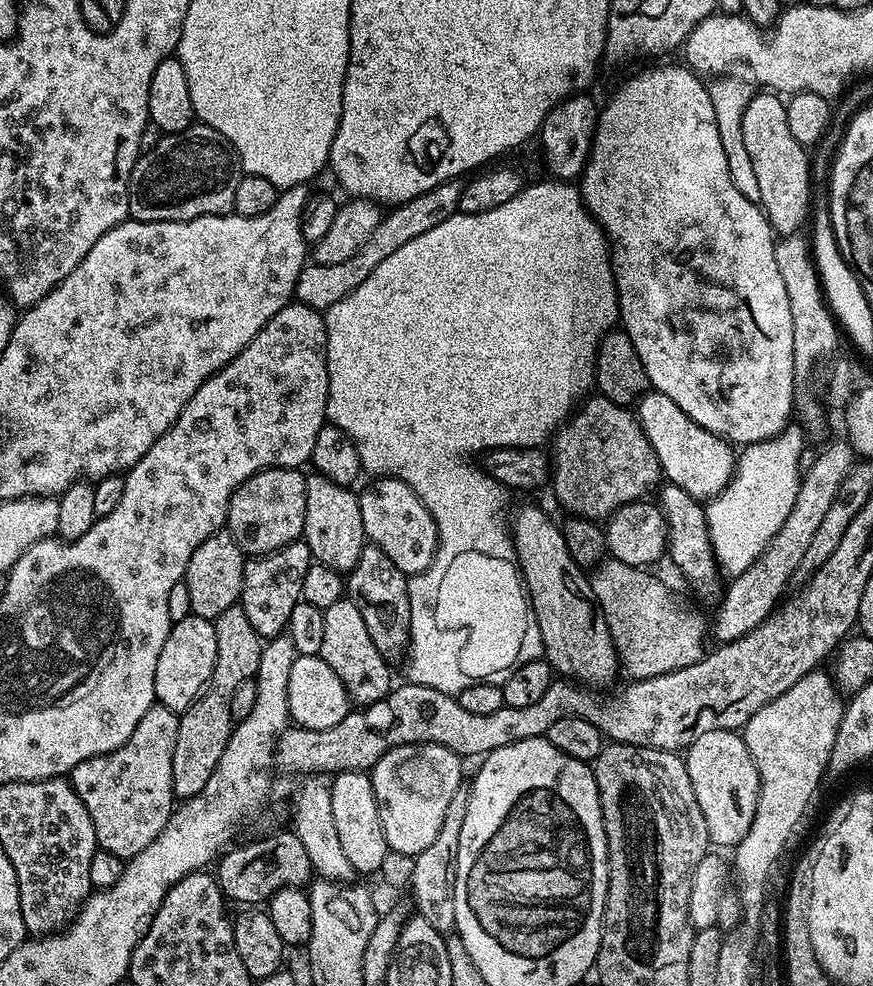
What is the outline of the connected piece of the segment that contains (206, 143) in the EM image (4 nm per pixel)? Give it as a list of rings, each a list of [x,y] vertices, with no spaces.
[[[193,122],[186,130],[161,135],[158,146],[154,146],[154,150],[140,153],[140,157],[136,160],[136,165],[130,174],[130,182],[128,183],[129,217],[134,220],[141,220],[142,222],[178,222],[179,220],[193,220],[194,218],[202,218],[203,216],[222,216],[231,213],[234,209],[234,194],[238,191],[238,182],[241,175],[240,157],[232,149],[232,144],[226,142],[226,138],[222,138],[222,134],[218,134],[218,130],[214,130],[210,126],[199,122]]]

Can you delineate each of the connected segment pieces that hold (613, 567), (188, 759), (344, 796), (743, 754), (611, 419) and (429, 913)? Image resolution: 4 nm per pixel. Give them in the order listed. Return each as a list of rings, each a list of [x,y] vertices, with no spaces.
[[[608,558],[591,573],[594,599],[608,622],[619,663],[632,680],[645,680],[690,666],[706,655],[706,620],[692,608],[683,608],[672,592],[644,568],[632,568]]]
[[[239,606],[226,610],[214,623],[218,638],[218,658],[214,662],[210,686],[205,688],[180,716],[178,742],[174,742],[172,794],[180,802],[199,797],[206,782],[210,782],[210,774],[214,774],[218,758],[222,758],[222,750],[226,750],[226,742],[234,727],[230,714],[232,692],[238,690],[242,682],[255,677],[260,661],[262,638],[256,633],[254,626],[250,626],[246,610]]]
[[[367,771],[363,772],[338,772],[331,777],[332,786],[332,809],[334,810],[334,827],[338,830],[338,838],[342,845],[342,850],[346,854],[346,859],[350,861],[350,866],[354,866],[357,874],[364,872],[379,873],[382,860],[390,850],[386,842],[386,834],[382,830],[380,821],[380,807],[374,794],[372,777]]]
[[[723,728],[722,730],[706,730],[686,749],[686,763],[690,782],[694,786],[694,798],[698,798],[698,806],[702,806],[702,818],[706,818],[708,839],[713,845],[728,844],[734,846],[750,830],[750,822],[754,822],[754,814],[758,806],[760,779],[754,766],[754,758],[746,746],[743,735],[739,731]]]
[[[592,394],[587,397],[569,415],[568,419],[560,425],[558,431],[555,433],[554,439],[551,441],[552,448],[550,447],[550,488],[556,491],[556,500],[565,508],[565,513],[571,514],[573,516],[581,516],[583,520],[594,520],[597,522],[607,521],[608,517],[612,513],[616,512],[623,504],[628,504],[632,500],[638,500],[647,497],[647,492],[657,487],[661,483],[662,473],[660,470],[660,463],[658,458],[654,454],[654,450],[650,446],[650,442],[646,438],[646,434],[642,430],[639,420],[636,419],[635,415],[625,405],[615,404],[610,402],[604,396],[599,394]]]
[[[460,787],[454,794],[449,808],[446,809],[446,818],[442,818],[442,830],[434,837],[434,842],[422,850],[422,854],[415,856],[413,866],[412,882],[410,893],[416,899],[415,911],[434,930],[441,934],[448,934],[456,927],[454,918],[454,898],[452,887],[454,886],[454,874],[456,873],[456,855],[458,854],[458,834],[462,834],[462,818],[466,818],[466,802],[468,801],[468,788]]]

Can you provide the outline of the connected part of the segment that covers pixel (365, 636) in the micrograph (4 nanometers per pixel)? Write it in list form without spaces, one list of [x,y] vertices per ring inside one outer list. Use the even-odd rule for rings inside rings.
[[[350,598],[334,602],[334,606],[324,609],[324,624],[322,650],[320,657],[338,674],[342,686],[348,691],[349,701],[353,705],[363,706],[378,702],[388,695],[394,687],[389,661],[374,646],[370,634],[366,630],[366,622],[362,622],[362,614],[358,614],[358,606]]]

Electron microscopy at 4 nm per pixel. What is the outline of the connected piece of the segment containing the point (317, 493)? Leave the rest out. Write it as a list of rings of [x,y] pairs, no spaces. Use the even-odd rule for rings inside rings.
[[[319,474],[306,479],[306,522],[302,539],[310,546],[315,563],[330,566],[341,574],[352,571],[358,554],[366,547],[360,497],[352,491],[351,487],[330,482],[330,478]]]

